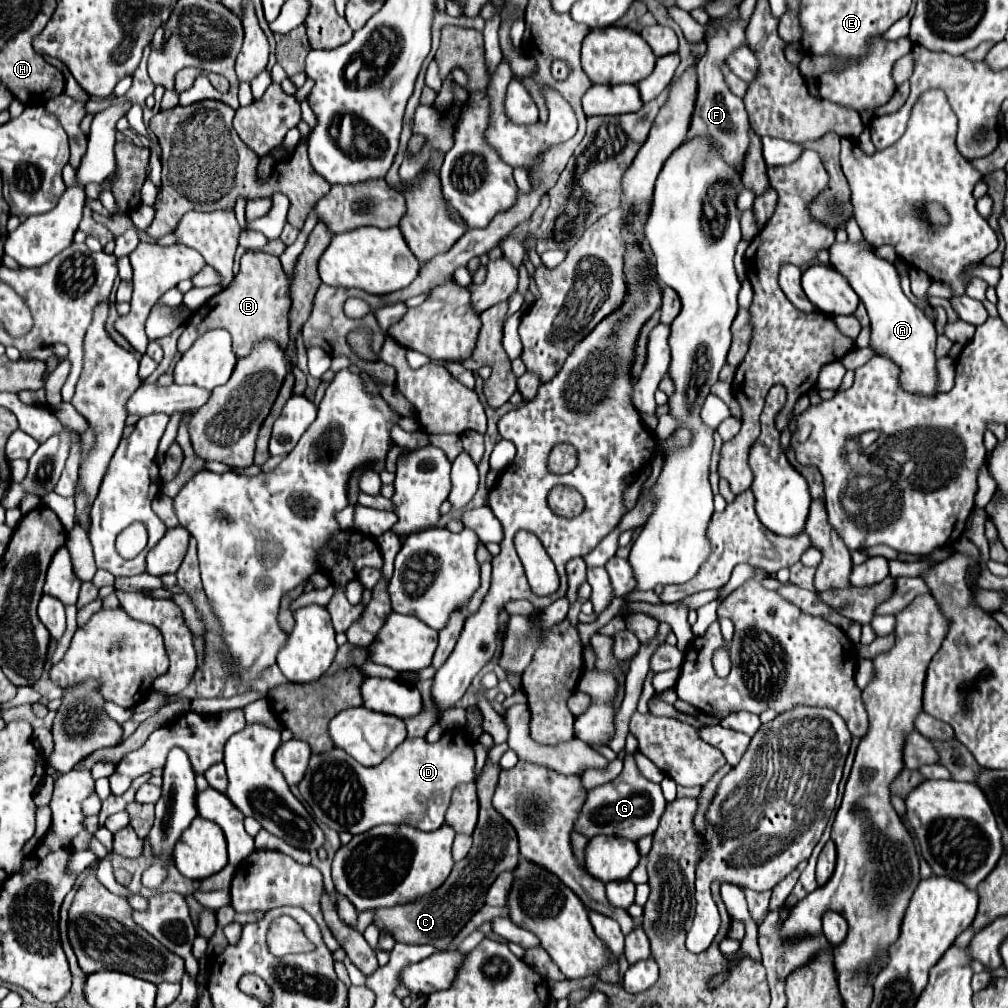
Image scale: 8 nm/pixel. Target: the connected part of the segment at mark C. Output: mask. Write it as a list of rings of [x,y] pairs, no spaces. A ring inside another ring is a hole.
[[[487,760],[477,778],[477,796],[481,808],[479,808],[479,822],[473,832],[473,846],[469,854],[453,866],[449,878],[439,890],[433,890],[431,894],[417,898],[415,902],[405,906],[379,908],[375,916],[375,924],[379,930],[387,930],[397,942],[403,944],[431,944],[437,950],[447,950],[453,938],[459,934],[459,930],[471,920],[475,912],[483,908],[487,886],[491,886],[491,882],[495,882],[495,878],[501,872],[513,870],[519,864],[521,856],[519,856],[515,828],[507,820],[503,820],[503,816],[491,806],[499,772],[501,766]]]

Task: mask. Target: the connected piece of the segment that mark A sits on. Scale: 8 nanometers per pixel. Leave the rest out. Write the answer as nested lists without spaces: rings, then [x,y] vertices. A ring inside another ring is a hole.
[[[867,242],[863,244],[833,244],[829,248],[831,254],[831,266],[839,270],[859,296],[859,300],[865,304],[867,314],[871,318],[871,340],[869,348],[875,352],[875,356],[883,356],[891,362],[897,362],[899,366],[899,386],[909,390],[911,394],[923,394],[923,396],[935,396],[937,394],[937,368],[935,368],[935,326],[925,316],[923,310],[919,310],[901,290],[897,270],[891,262],[881,260],[875,256],[871,246]]]

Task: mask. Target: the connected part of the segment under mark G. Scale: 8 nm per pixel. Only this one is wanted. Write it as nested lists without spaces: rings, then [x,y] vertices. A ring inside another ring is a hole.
[[[627,754],[623,760],[623,772],[615,780],[587,792],[587,800],[579,812],[579,818],[575,820],[575,832],[587,838],[607,834],[607,836],[623,836],[627,840],[637,842],[643,836],[655,834],[665,804],[667,802],[663,798],[661,786],[647,780],[639,772],[633,754]]]

